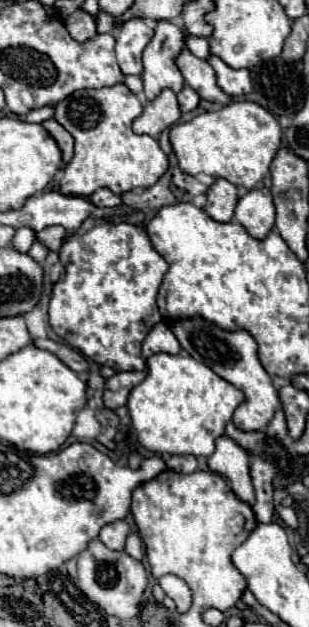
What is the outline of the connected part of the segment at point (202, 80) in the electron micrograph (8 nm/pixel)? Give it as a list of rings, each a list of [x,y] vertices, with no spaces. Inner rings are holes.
[[[182,50],[182,54],[176,58],[176,64],[182,70],[186,84],[190,84],[190,88],[194,88],[194,92],[198,92],[200,98],[216,102],[220,106],[226,106],[232,102],[232,96],[226,96],[226,92],[218,88],[214,70],[206,60],[196,58],[188,50]]]

